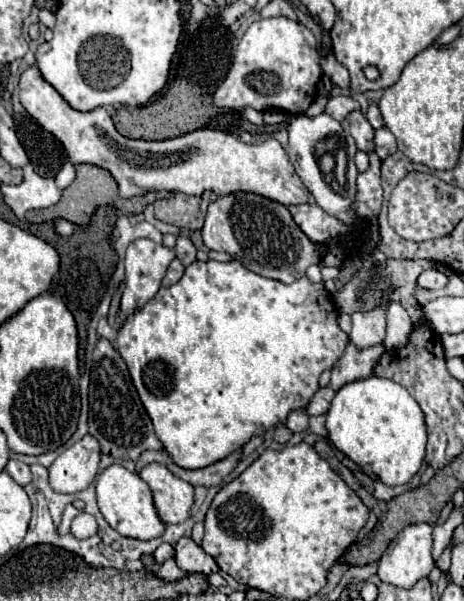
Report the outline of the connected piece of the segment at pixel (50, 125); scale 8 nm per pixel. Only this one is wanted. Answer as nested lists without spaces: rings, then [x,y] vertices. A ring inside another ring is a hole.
[[[35,65],[21,73],[19,99],[25,111],[41,127],[63,143],[73,165],[89,163],[107,169],[115,177],[121,197],[135,197],[163,189],[185,195],[201,195],[203,191],[215,191],[217,195],[249,191],[279,201],[285,207],[307,203],[309,199],[307,187],[295,173],[285,149],[275,139],[253,145],[215,129],[197,129],[193,133],[165,141],[127,139],[115,129],[109,113],[103,107],[97,107],[89,113],[71,109],[67,101],[41,79]]]

